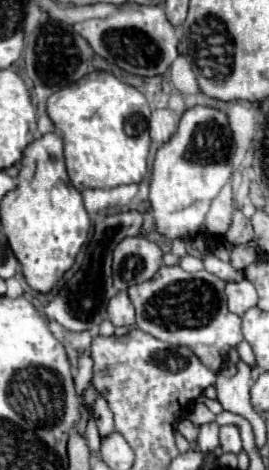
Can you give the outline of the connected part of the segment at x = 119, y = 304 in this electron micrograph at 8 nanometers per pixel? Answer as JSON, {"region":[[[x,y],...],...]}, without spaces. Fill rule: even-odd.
{"region":[[[126,293],[116,295],[108,303],[108,319],[112,321],[114,327],[128,327],[128,325],[136,323],[134,305],[132,305],[132,301],[130,301],[130,297]]]}

